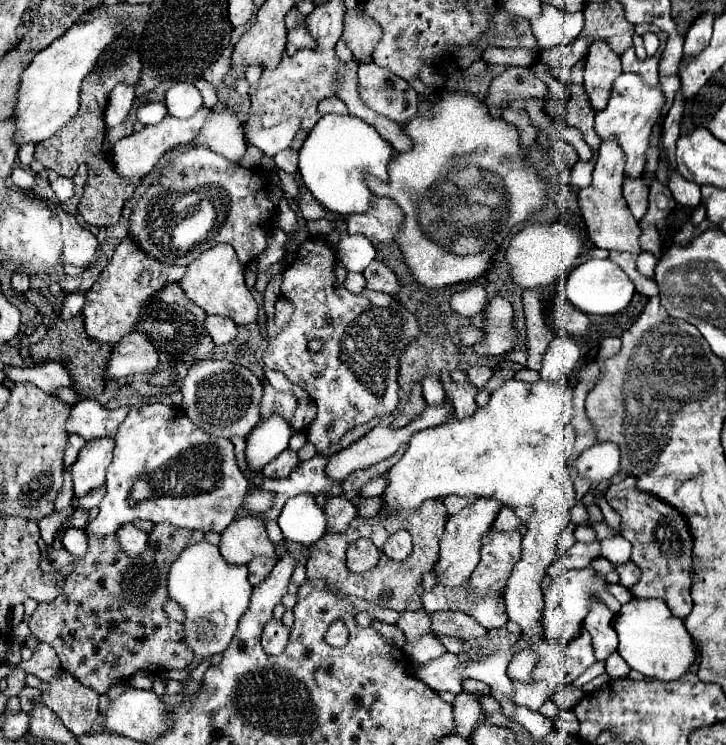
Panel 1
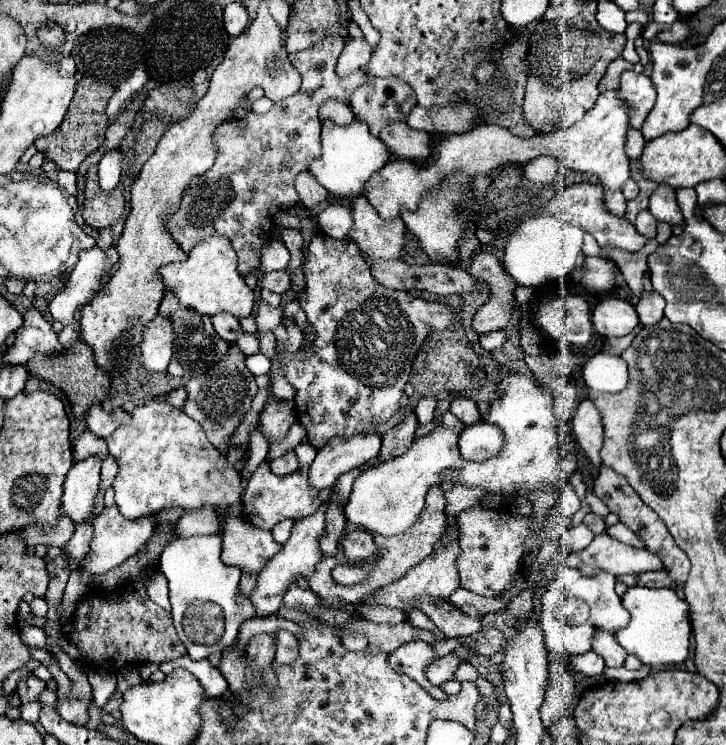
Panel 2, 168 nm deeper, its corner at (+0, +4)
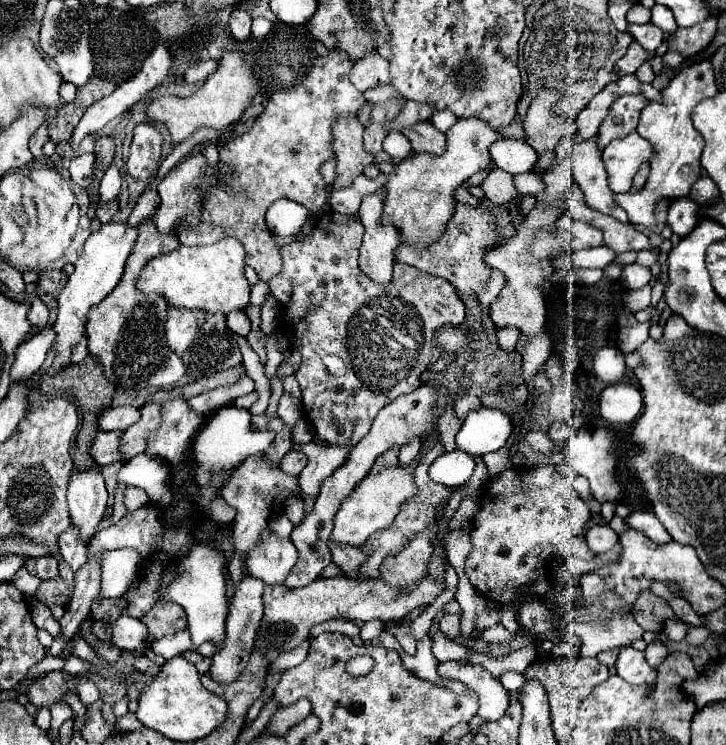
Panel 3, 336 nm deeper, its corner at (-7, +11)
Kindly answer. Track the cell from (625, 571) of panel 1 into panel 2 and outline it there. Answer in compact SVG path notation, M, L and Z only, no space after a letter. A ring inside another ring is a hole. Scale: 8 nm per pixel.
M666 571L640 573L638 575L638 585L642 585L642 587L672 587L672 589L676 589Z

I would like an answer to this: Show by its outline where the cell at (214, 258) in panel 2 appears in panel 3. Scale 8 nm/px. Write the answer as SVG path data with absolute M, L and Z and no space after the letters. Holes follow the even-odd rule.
M223 238L211 246L179 246L177 250L151 258L137 276L137 288L159 294L169 306L181 310L233 312L249 304L249 282L243 276L245 250L237 238Z

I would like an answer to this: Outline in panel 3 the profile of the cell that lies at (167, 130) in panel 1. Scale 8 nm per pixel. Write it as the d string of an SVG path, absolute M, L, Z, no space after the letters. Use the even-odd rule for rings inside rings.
M109 166L109 170L105 172L101 184L99 184L99 194L101 194L101 200L113 200L117 198L119 194L119 188L121 188L121 174L115 166Z

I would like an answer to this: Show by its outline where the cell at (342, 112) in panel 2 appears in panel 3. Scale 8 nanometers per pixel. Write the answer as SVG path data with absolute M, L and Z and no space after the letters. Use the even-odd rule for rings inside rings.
M355 116L347 120L339 118L333 124L333 150L337 156L337 176L333 188L337 190L351 186L353 178L373 162L373 156L363 150L363 130L363 124Z

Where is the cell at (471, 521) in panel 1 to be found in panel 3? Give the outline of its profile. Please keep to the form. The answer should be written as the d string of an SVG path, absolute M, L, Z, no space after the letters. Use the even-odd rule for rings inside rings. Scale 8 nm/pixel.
M347 576L317 578L315 582L303 588L265 586L263 590L265 614L257 630L253 648L263 652L265 660L271 664L283 652L289 652L301 646L309 638L309 630L313 624L319 624L331 618L343 618L357 624L363 624L373 618L383 620L383 622L399 622L413 608L431 604L443 592L443 588L445 584L437 584L435 580L431 580L431 576L427 576L427 580L419 584L419 588L411 588L411 592L387 592L387 588L379 584L379 580L369 580L367 584L359 584L359 580L351 580Z

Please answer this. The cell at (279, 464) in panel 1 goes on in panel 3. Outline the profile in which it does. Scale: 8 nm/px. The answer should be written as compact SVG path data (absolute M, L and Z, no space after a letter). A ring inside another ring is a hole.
M289 450L289 452L283 456L281 464L279 464L279 468L281 468L285 474L289 474L289 476L299 476L305 466L307 466L307 458L305 458L305 454L299 452L299 450Z

